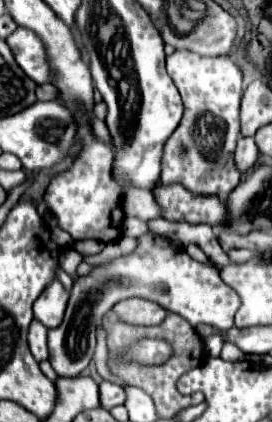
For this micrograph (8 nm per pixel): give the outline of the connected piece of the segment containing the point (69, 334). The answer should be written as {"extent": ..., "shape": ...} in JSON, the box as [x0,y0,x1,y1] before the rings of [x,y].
{"extent":[49,234,239,378],"shape":[[[147,234],[141,238],[141,246],[117,260],[111,260],[109,268],[95,272],[95,276],[81,276],[71,290],[67,312],[63,324],[49,330],[49,362],[57,376],[75,378],[91,362],[95,352],[95,330],[105,312],[109,312],[119,300],[139,296],[157,302],[169,312],[183,316],[191,326],[209,324],[215,330],[225,330],[233,326],[233,316],[239,308],[239,296],[219,278],[219,270],[213,266],[199,264],[183,248],[173,242]]]}

